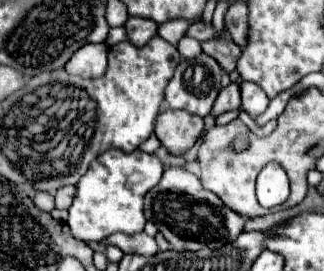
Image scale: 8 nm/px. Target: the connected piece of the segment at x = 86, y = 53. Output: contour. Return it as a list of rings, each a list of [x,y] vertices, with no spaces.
[[[90,43],[84,45],[82,49],[78,49],[78,53],[74,53],[74,57],[66,63],[66,71],[70,75],[78,75],[78,77],[86,77],[86,79],[94,79],[94,77],[102,77],[108,65],[108,47],[104,43]]]

